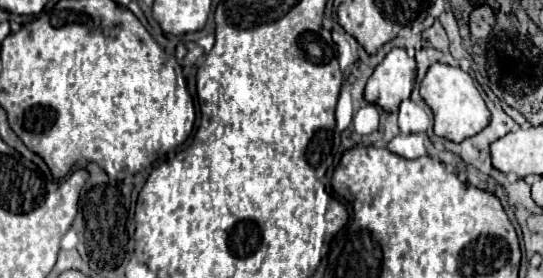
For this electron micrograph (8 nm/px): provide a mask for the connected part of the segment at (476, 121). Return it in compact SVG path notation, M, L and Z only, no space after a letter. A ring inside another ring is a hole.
M434 63L420 83L420 95L434 113L434 133L448 141L460 143L476 133L480 133L490 123L490 111L480 97L474 79L460 67Z

